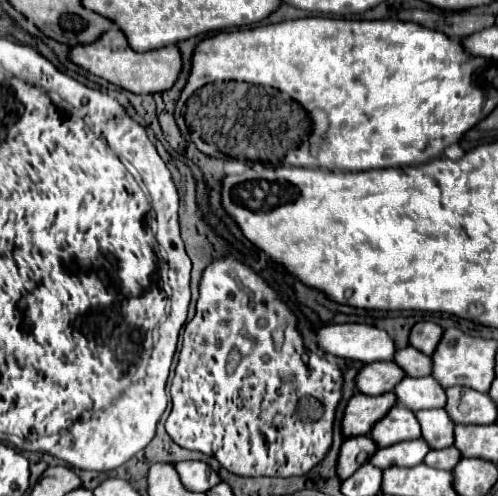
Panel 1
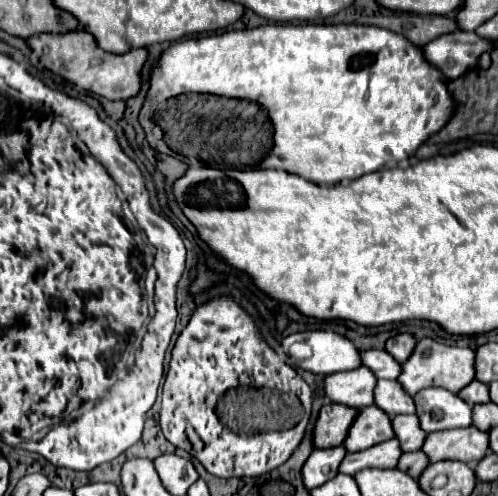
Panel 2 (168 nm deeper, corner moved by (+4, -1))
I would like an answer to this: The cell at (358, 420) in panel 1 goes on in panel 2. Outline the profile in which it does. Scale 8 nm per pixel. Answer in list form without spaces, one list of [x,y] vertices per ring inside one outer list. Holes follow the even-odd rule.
[[[325,404],[319,410],[313,428],[313,448],[335,448],[341,446],[349,426],[355,420],[357,410],[341,404]]]

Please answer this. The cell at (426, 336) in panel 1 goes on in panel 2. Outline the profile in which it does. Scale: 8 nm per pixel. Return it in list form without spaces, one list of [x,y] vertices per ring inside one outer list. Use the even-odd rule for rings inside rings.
[[[399,334],[385,342],[385,350],[391,352],[391,356],[395,356],[395,360],[399,362],[405,362],[411,356],[413,348],[415,348],[415,338],[411,334]]]

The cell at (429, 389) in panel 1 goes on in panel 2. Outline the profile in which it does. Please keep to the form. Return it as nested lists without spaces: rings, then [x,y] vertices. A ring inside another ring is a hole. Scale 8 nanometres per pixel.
[[[377,380],[375,384],[375,406],[387,412],[389,416],[397,414],[415,414],[413,398],[403,392],[397,380]]]

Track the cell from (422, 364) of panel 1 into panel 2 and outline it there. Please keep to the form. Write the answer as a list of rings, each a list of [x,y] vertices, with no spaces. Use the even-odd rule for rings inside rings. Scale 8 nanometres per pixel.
[[[365,350],[361,366],[371,368],[371,372],[375,372],[375,378],[387,380],[395,380],[401,372],[401,364],[385,350]]]

